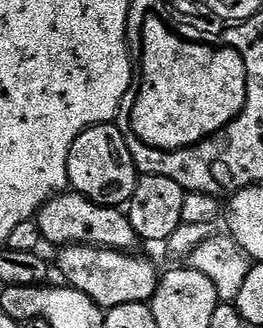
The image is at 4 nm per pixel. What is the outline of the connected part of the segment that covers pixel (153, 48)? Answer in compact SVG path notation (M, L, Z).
M144 20L132 135L155 148L189 148L223 130L246 106L246 62L238 50L221 46L216 52L180 44L160 20Z

